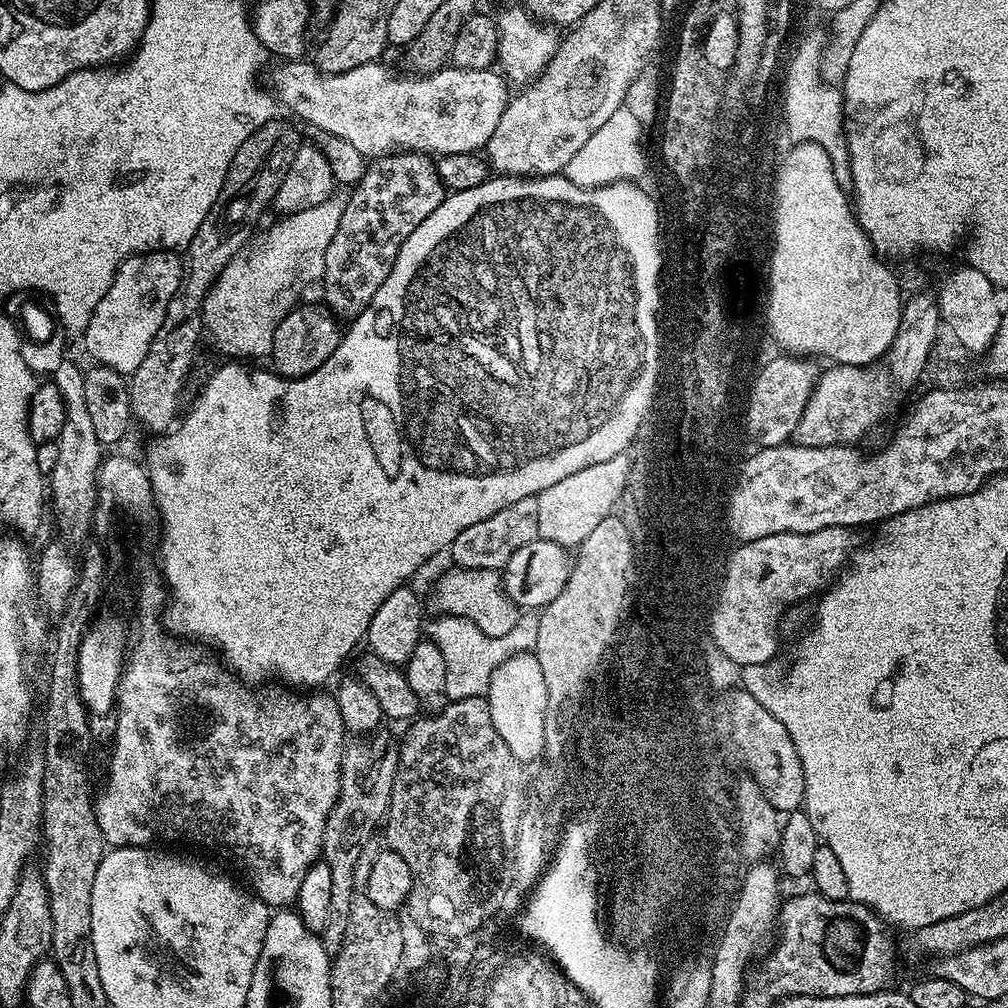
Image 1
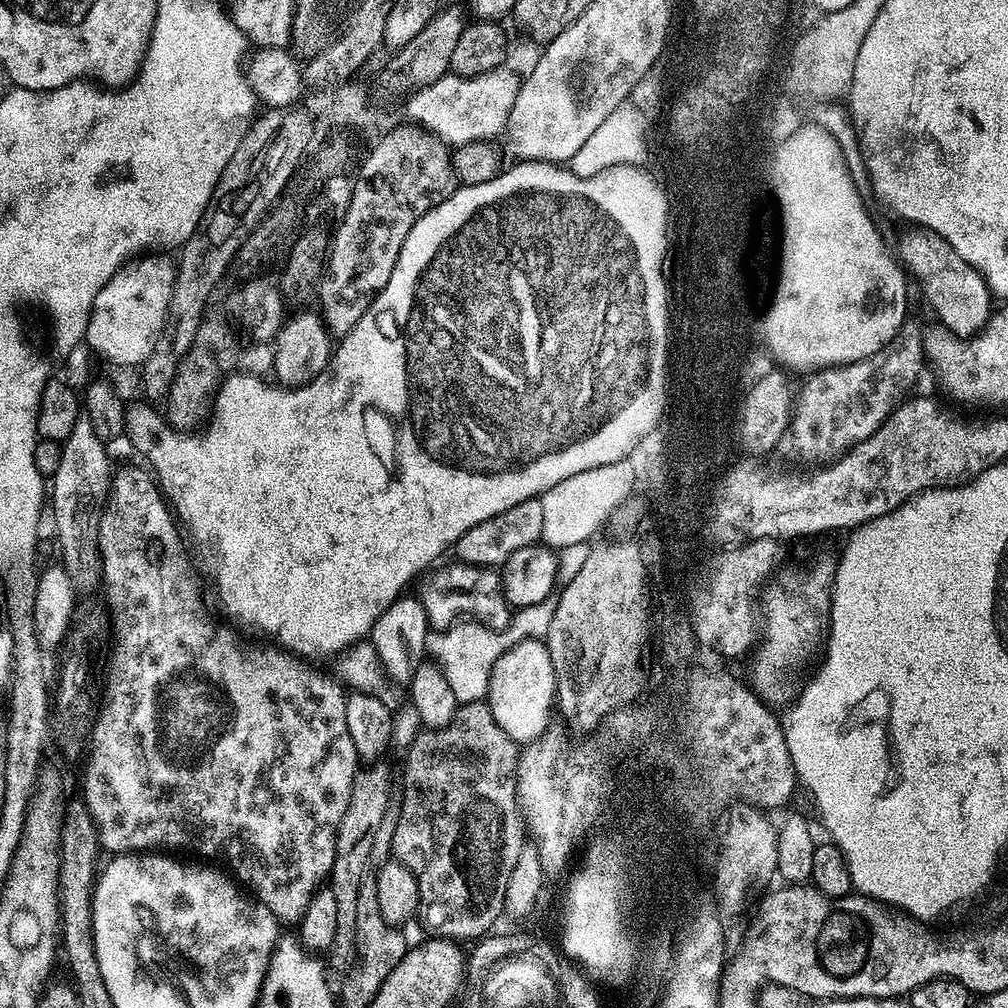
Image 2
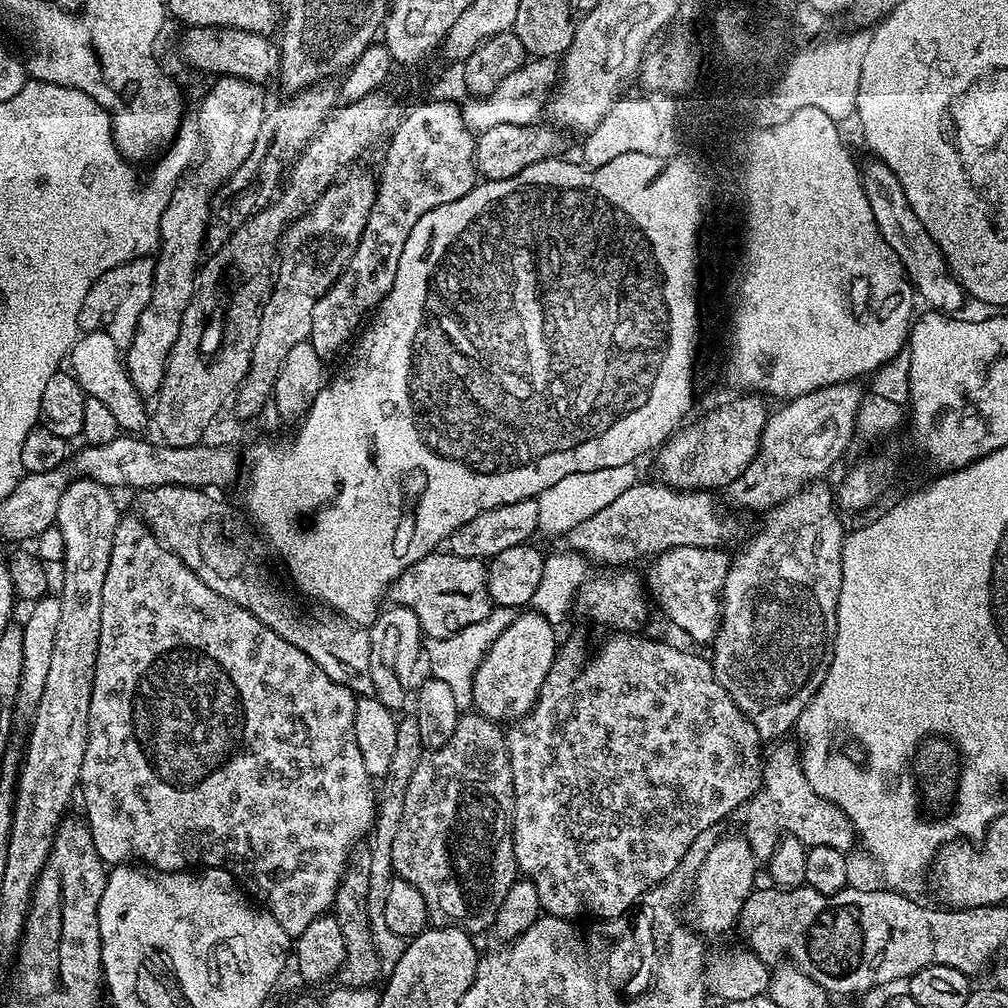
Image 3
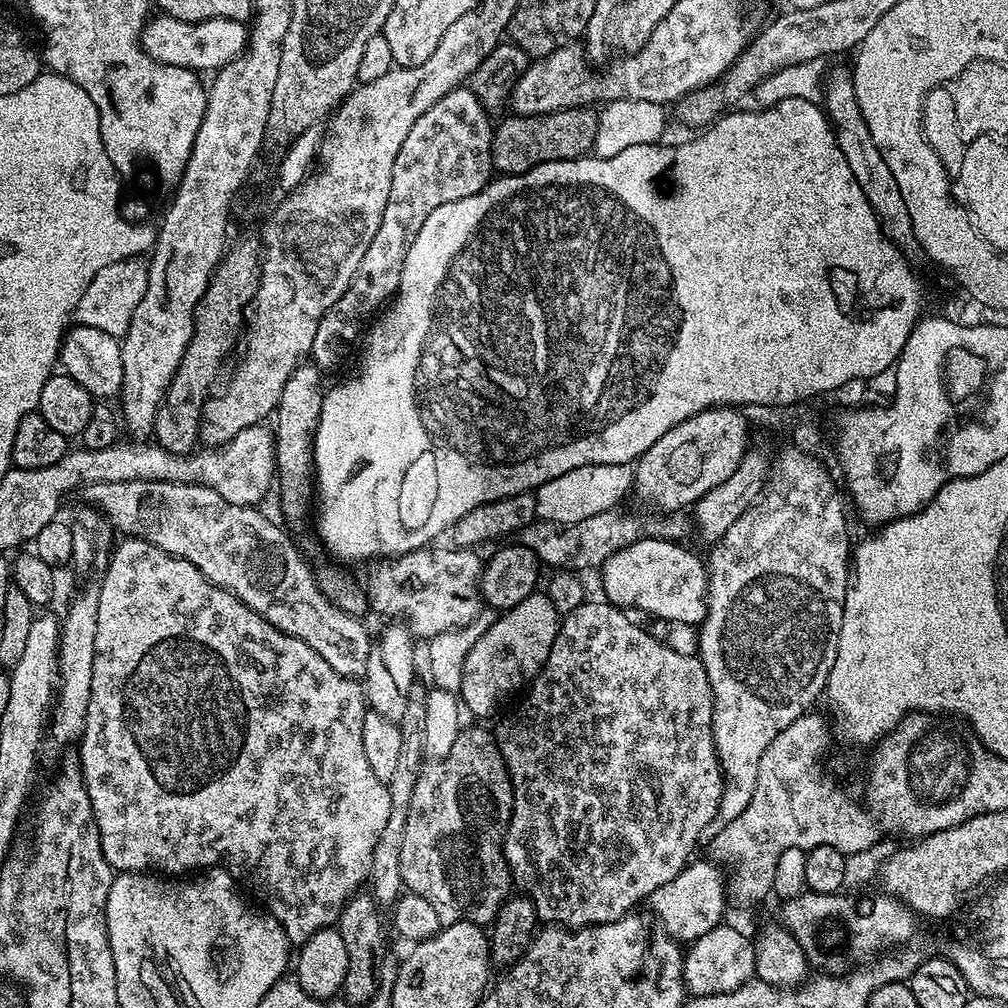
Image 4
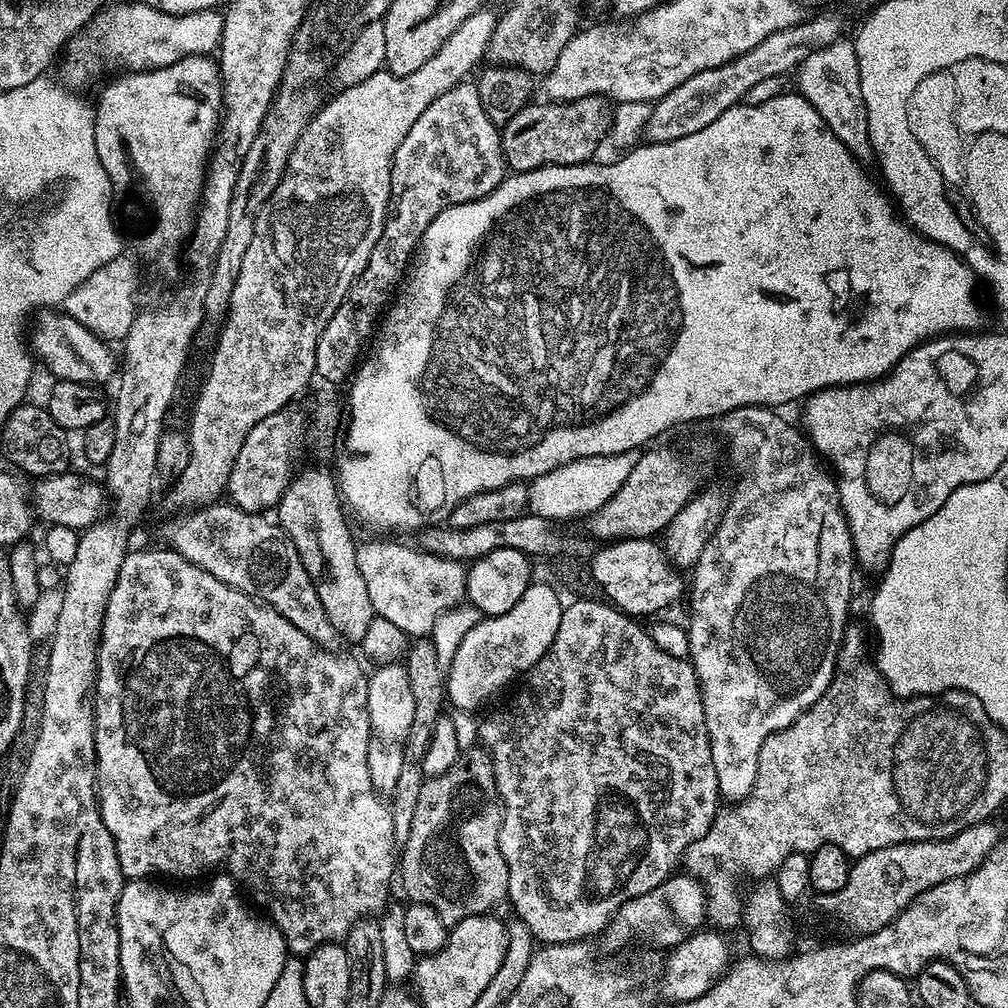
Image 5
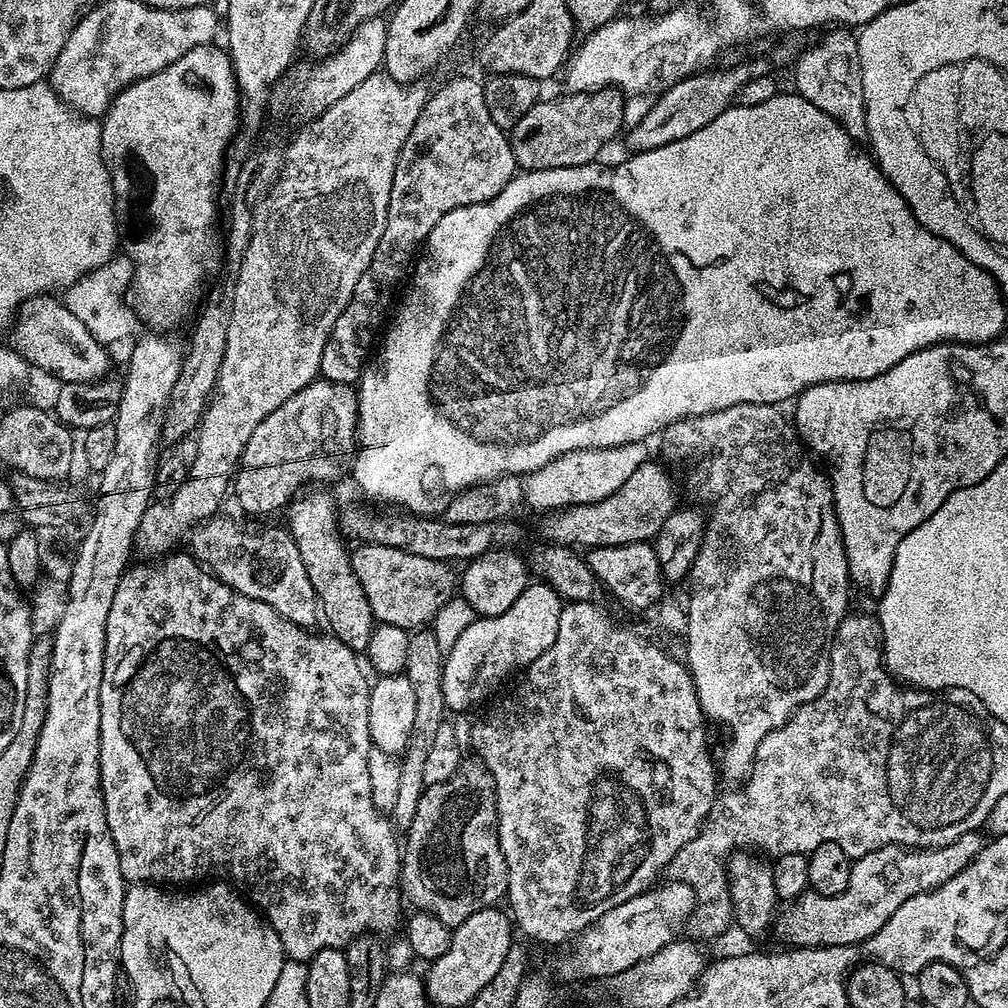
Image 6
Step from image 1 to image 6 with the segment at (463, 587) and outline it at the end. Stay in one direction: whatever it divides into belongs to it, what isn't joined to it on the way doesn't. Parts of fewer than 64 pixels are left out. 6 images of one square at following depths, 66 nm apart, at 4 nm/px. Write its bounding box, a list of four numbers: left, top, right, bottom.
[351,544,458,629]

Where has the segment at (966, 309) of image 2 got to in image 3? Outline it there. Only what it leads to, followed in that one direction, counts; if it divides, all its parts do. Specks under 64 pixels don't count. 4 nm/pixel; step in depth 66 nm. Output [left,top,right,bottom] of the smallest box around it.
[860,159,966,314]

